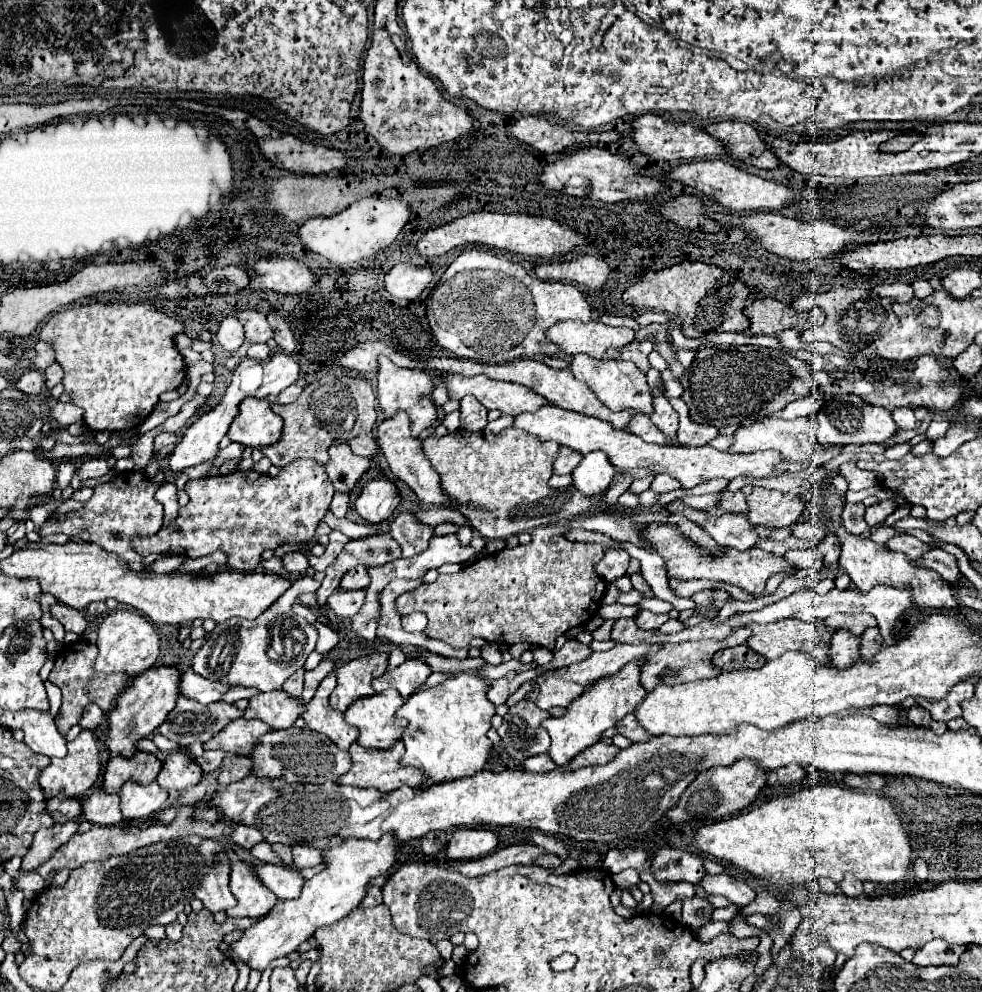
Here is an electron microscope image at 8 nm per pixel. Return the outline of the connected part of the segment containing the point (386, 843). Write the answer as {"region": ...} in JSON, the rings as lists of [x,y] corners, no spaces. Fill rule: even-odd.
{"region":[[[384,835],[376,843],[358,839],[334,841],[328,849],[322,851],[322,855],[326,857],[326,869],[306,881],[300,899],[278,901],[278,905],[268,913],[268,917],[248,927],[244,935],[230,945],[234,961],[246,963],[252,971],[262,973],[274,959],[286,957],[288,953],[296,951],[304,941],[312,939],[318,927],[332,925],[338,919],[346,917],[354,907],[358,907],[362,897],[366,895],[366,885],[370,877],[388,873],[388,869],[394,865],[396,851],[398,841],[392,835]]]}

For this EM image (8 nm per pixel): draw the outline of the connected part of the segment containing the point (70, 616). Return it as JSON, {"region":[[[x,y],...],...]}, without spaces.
{"region":[[[56,603],[52,607],[52,615],[64,625],[66,631],[72,631],[72,633],[78,633],[80,635],[88,627],[88,621],[86,621],[84,613],[78,611],[78,609],[68,609],[68,605]]]}

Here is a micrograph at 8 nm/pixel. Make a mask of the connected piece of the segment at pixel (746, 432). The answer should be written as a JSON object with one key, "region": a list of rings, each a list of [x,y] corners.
{"region":[[[766,417],[762,421],[754,421],[748,425],[740,425],[734,433],[734,443],[728,447],[728,453],[754,453],[754,451],[764,451],[764,449],[774,449],[782,453],[786,461],[796,461],[796,463],[806,463],[812,467],[824,465],[828,459],[834,457],[834,453],[840,453],[840,447],[822,447],[816,443],[814,437],[814,423],[810,417],[786,421],[780,417]]]}

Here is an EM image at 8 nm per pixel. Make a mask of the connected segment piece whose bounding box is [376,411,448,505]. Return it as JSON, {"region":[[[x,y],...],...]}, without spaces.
{"region":[[[398,411],[394,417],[388,417],[384,421],[378,423],[376,427],[376,439],[378,439],[378,445],[390,465],[390,471],[402,479],[404,483],[410,485],[410,489],[418,495],[418,499],[422,503],[432,503],[432,505],[446,505],[446,497],[440,489],[440,477],[436,473],[436,469],[432,469],[428,457],[424,455],[422,451],[422,439],[418,437],[412,437],[412,429],[410,429],[412,421],[408,417],[406,411]]]}

